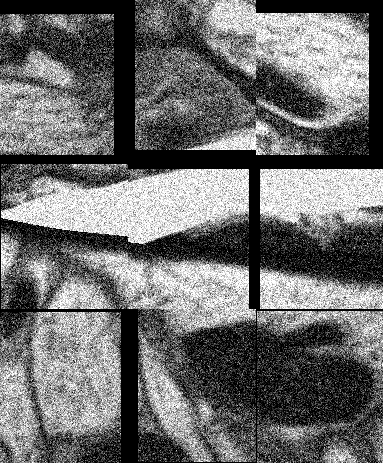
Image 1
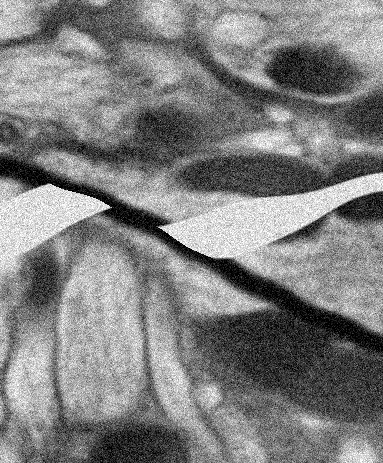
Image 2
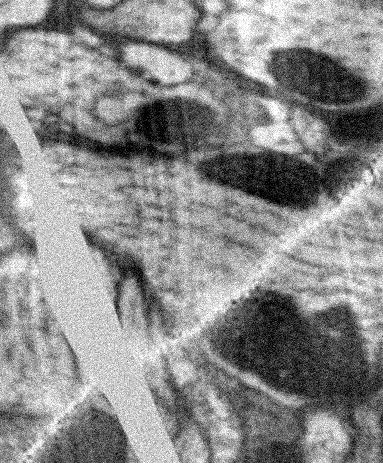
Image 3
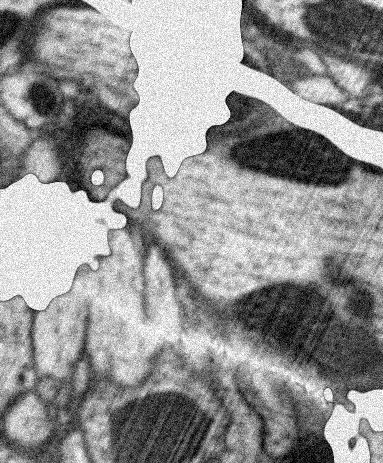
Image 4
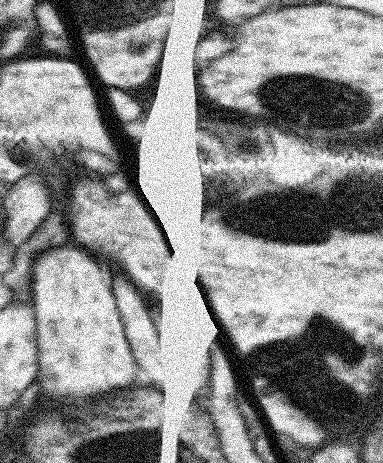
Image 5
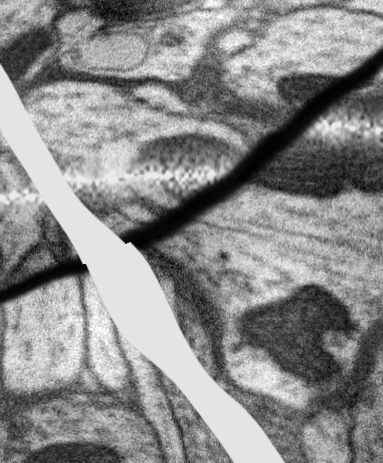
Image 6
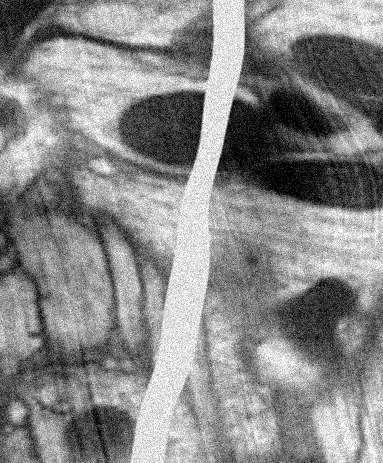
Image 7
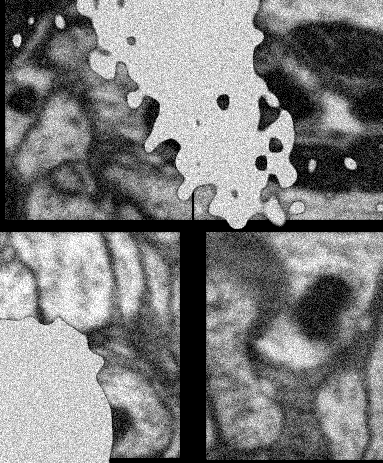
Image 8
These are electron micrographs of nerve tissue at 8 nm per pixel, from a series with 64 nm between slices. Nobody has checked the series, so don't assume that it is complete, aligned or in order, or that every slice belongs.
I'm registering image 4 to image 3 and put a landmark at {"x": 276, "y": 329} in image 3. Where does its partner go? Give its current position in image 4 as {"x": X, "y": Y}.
{"x": 298, "y": 322}

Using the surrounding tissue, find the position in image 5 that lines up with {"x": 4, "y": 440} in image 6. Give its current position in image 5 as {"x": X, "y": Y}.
{"x": 52, "y": 428}

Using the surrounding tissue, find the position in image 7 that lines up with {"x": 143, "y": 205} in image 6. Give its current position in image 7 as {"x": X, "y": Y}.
{"x": 109, "y": 159}

